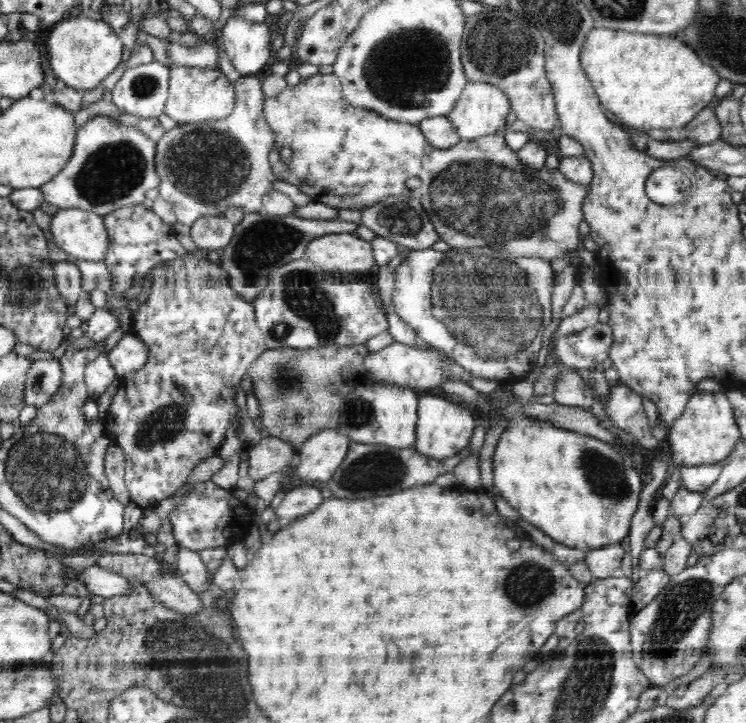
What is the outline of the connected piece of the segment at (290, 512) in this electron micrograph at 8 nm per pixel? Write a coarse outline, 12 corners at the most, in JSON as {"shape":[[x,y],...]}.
{"shape":[[304,483],[285,494],[276,512],[294,520],[323,500],[320,485]]}

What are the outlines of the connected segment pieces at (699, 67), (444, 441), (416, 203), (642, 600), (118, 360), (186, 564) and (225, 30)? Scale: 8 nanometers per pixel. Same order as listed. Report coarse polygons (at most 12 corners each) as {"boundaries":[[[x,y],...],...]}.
{"boundaries":[[[594,27],[580,54],[625,128],[681,128],[721,76],[680,38]],[[419,397],[414,447],[436,459],[468,448],[474,416]],[[412,197],[384,200],[362,212],[362,226],[407,246],[432,248],[440,240]],[[664,568],[642,573],[630,590],[633,612],[648,606],[670,579]],[[125,334],[106,355],[117,376],[147,363],[149,347]],[[179,546],[180,577],[194,594],[208,591],[213,574],[198,552]],[[230,15],[223,43],[242,75],[269,69],[270,27]]]}

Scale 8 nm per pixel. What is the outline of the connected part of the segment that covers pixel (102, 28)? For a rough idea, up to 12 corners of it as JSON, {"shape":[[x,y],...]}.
{"shape":[[81,15],[44,40],[54,76],[96,88],[125,46],[108,23]]}

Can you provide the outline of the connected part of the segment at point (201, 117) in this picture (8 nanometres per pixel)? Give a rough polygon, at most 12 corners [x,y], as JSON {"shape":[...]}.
{"shape":[[172,65],[163,113],[226,118],[236,89],[220,68]]}

